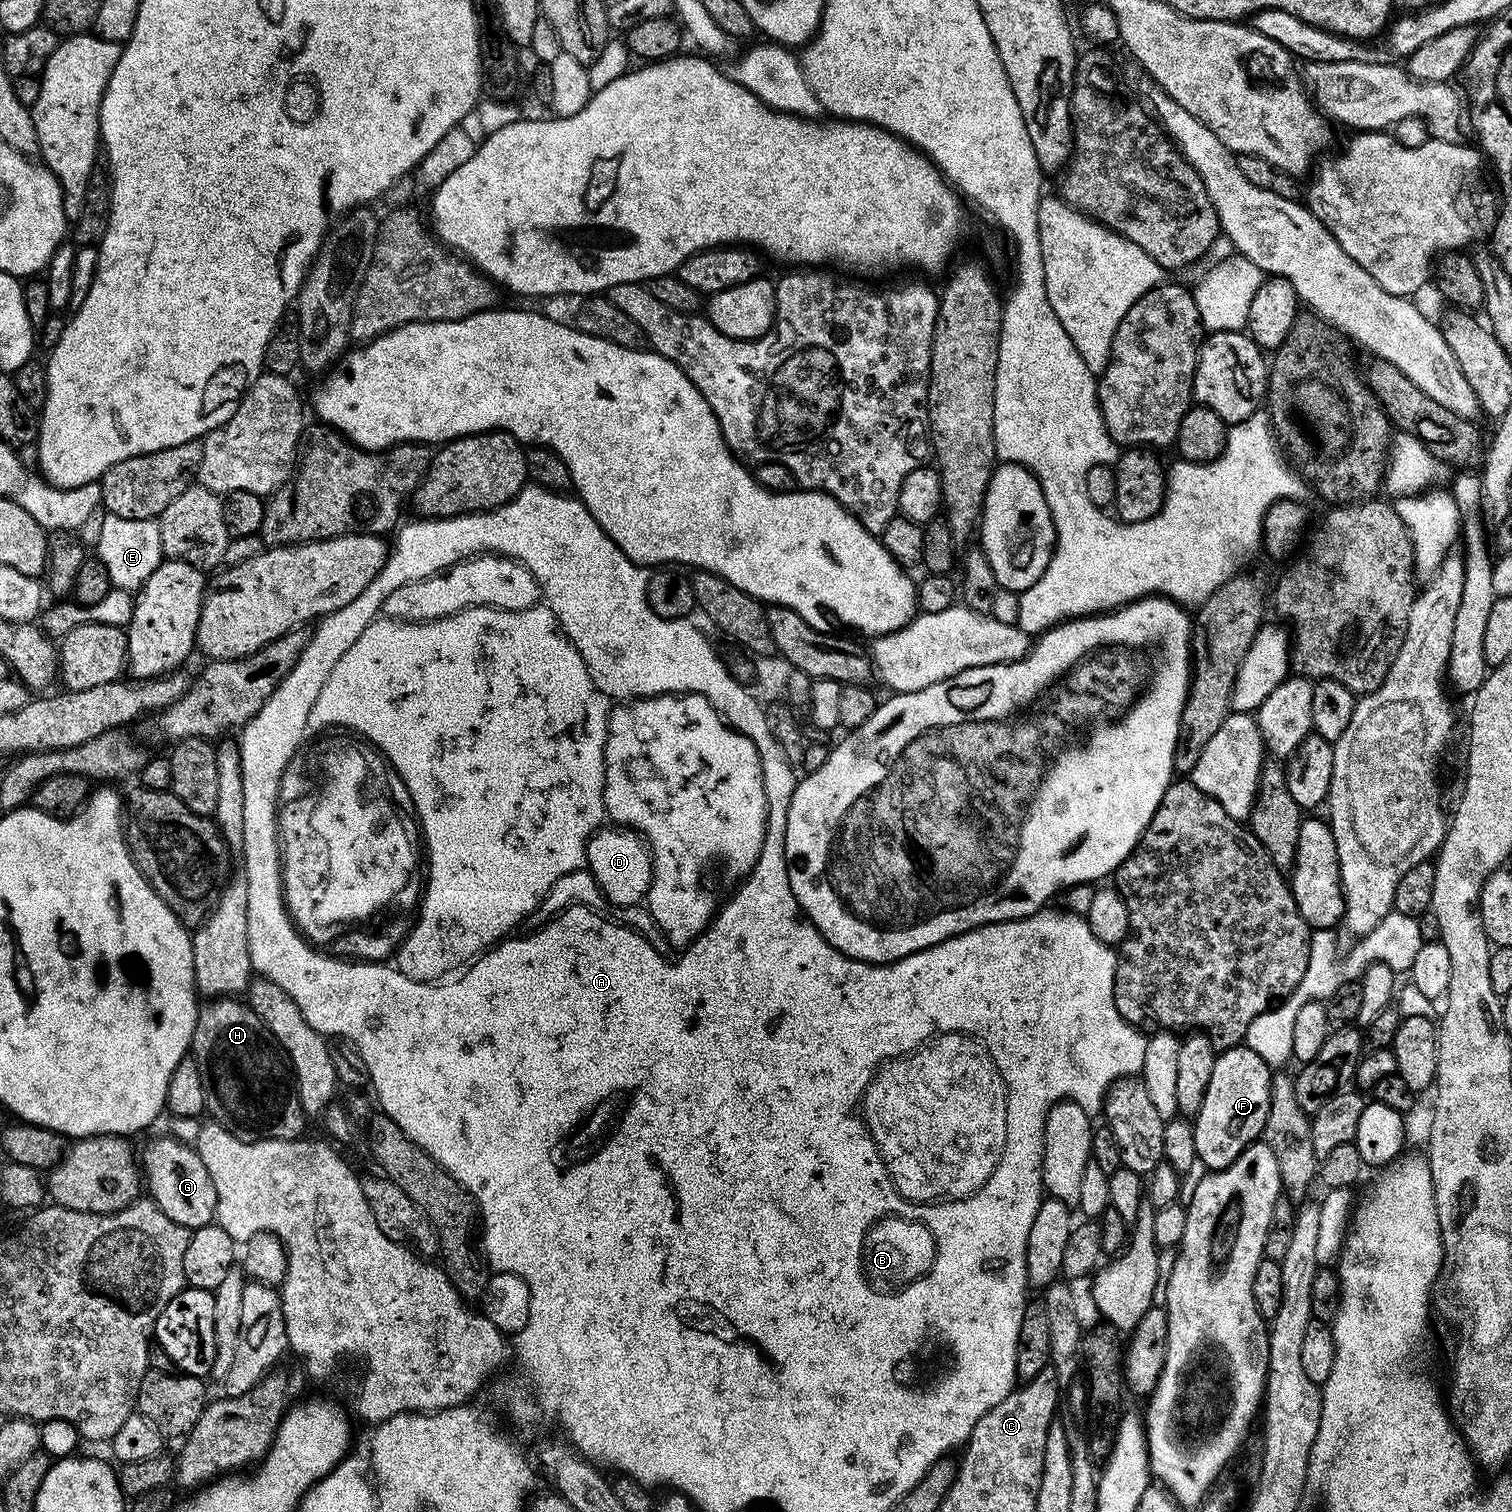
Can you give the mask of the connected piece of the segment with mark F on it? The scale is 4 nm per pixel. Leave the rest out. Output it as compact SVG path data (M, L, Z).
M1237 1046L1235 1048L1225 1048L1219 1053L1214 1062L1214 1066L1210 1070L1210 1084L1206 1086L1206 1098L1202 1098L1202 1106L1198 1110L1198 1114L1194 1118L1192 1124L1194 1150L1196 1151L1196 1159L1202 1165L1205 1164L1205 1169L1217 1172L1226 1166L1230 1166L1243 1152L1246 1151L1252 1144L1257 1143L1264 1135L1264 1127L1266 1126L1266 1114L1270 1110L1270 1090L1272 1089L1273 1069L1262 1058L1258 1058L1258 1054L1254 1054L1254 1050L1250 1050L1246 1046Z

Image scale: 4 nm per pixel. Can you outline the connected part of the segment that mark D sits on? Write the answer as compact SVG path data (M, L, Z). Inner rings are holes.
M616 826L599 829L588 840L585 863L601 892L609 901L621 907L631 907L641 903L652 884L651 853L643 839L629 829Z

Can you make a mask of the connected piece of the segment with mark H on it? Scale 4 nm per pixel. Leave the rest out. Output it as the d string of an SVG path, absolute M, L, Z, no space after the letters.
M216 998L205 1004L208 1005L205 1008L203 1005L196 1013L190 1054L198 1062L198 1070L202 1074L207 1115L246 1142L301 1139L305 1135L306 1117L298 1098L296 1075L292 1073L292 1064L274 1034L266 1030L262 1018L258 1018L243 999Z

